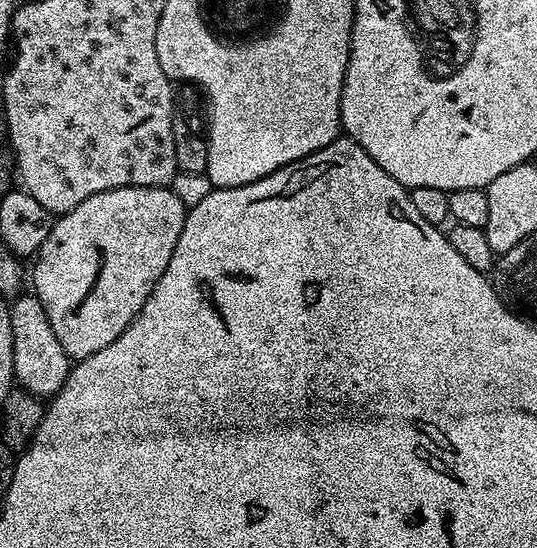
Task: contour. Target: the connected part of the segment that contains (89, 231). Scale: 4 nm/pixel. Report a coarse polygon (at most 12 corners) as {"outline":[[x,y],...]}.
{"outline":[[168,187],[86,197],[31,290],[69,360],[106,349],[170,265]]}

